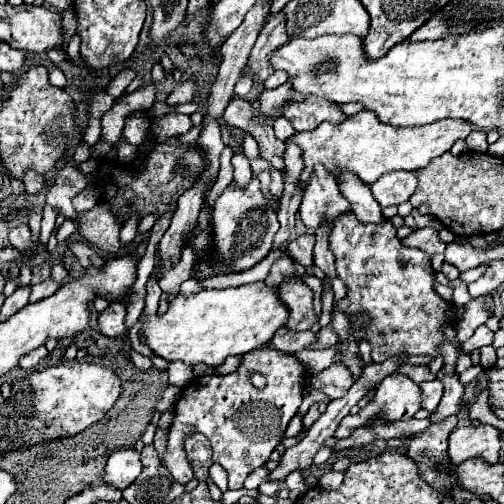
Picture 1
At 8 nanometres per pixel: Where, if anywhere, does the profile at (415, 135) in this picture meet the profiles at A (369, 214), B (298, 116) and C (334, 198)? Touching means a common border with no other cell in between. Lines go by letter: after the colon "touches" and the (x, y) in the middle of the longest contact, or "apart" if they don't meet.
A: touches (357, 178)
B: touches (314, 128)
C: touches (315, 170)

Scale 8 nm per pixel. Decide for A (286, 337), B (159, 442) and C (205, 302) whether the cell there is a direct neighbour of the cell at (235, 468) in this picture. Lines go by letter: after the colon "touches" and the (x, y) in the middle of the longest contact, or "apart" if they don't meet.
A: touches (278, 349)
B: touches (166, 445)
C: touches (254, 348)

